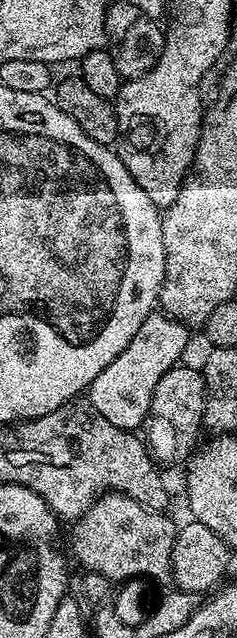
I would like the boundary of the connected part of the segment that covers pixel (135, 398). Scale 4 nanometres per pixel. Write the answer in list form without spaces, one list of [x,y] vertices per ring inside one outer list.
[[[153,313],[133,333],[133,341],[125,345],[122,353],[113,360],[91,382],[89,398],[93,409],[118,427],[139,429],[144,426],[149,413],[149,401],[153,401],[153,389],[157,389],[157,381],[165,377],[170,367],[176,366],[187,347],[188,328],[178,321],[172,321],[166,314]]]

